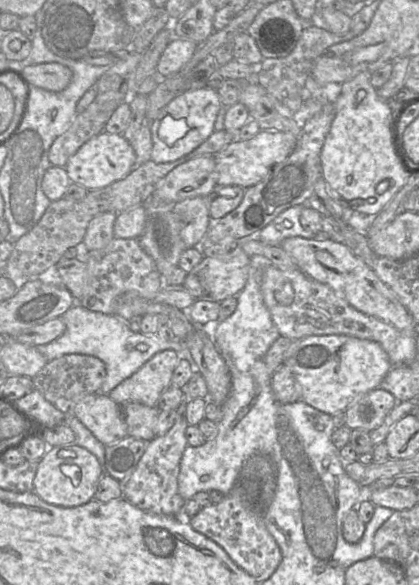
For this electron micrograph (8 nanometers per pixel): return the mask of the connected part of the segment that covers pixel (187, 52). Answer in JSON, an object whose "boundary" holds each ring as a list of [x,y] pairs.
{"boundary":[[[173,37],[164,49],[156,67],[159,78],[179,71],[193,56],[197,43]]]}

